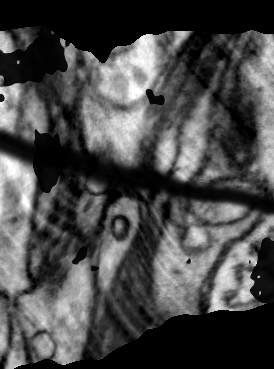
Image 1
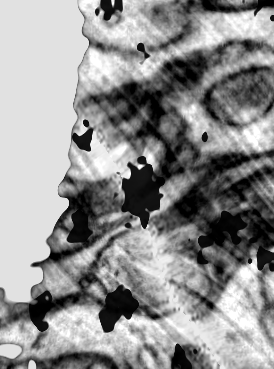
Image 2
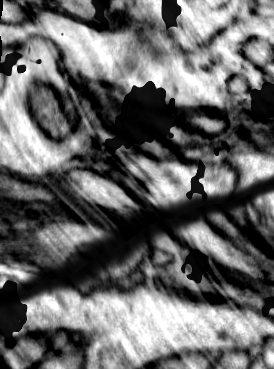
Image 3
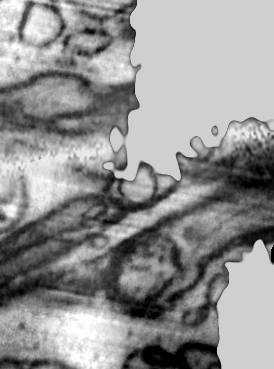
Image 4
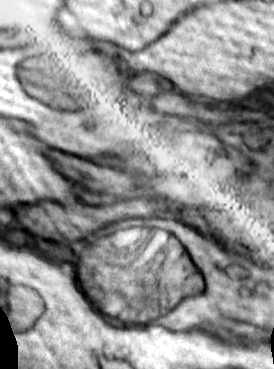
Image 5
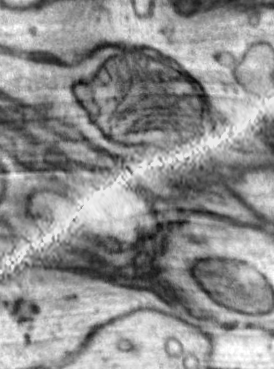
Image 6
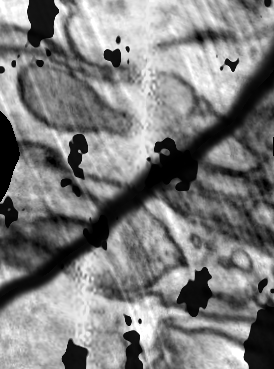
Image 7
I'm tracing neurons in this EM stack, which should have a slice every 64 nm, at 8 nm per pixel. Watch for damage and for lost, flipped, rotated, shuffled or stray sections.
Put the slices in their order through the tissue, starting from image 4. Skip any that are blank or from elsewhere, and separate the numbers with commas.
4, 1, 3, 2, 6, 5, 7

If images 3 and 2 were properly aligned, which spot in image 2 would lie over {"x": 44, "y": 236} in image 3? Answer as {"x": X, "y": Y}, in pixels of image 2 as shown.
{"x": 246, "y": 210}

